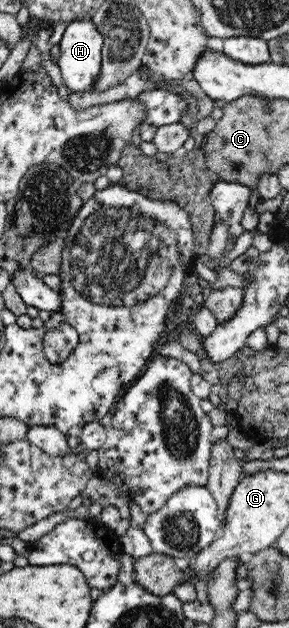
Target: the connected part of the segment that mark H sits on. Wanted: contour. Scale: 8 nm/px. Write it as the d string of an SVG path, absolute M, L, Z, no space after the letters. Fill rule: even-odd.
M91 20L67 23L59 42L60 57L57 65L63 84L76 92L92 91L100 72L103 36Z

